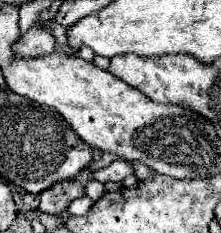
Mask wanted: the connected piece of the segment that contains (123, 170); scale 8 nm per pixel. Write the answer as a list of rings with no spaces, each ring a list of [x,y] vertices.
[[[115,159],[111,165],[107,165],[107,167],[103,167],[103,169],[99,169],[99,171],[95,171],[93,173],[93,179],[97,179],[97,181],[101,181],[101,183],[107,183],[107,181],[123,181],[127,175],[133,175],[135,173],[135,169],[133,169],[133,165],[129,163],[129,161],[125,161],[125,159]]]

